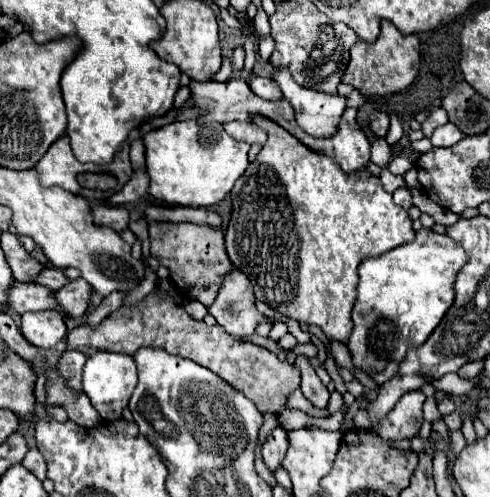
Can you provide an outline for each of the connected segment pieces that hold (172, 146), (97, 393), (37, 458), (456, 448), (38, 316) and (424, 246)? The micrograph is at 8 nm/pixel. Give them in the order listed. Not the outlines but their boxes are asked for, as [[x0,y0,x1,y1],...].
[[145,120,249,208],[82,352,137,422],[23,448,47,480],[449,430,467,455],[21,310,65,348],[347,228,467,376]]

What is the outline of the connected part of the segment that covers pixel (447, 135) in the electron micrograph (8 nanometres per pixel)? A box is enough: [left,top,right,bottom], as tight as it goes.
[431,122,463,148]

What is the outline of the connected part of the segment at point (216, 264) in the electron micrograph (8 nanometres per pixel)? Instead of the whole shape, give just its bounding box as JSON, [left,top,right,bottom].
[149,222,233,306]

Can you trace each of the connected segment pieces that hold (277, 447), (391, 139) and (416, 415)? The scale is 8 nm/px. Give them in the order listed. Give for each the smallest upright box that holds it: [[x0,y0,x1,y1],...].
[[261,426,287,472],[385,112,403,146],[379,390,425,440]]

